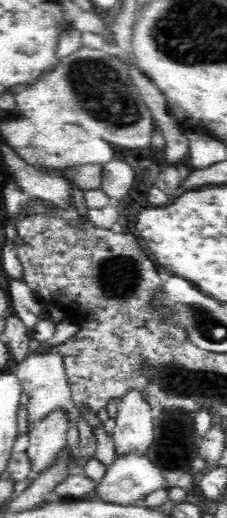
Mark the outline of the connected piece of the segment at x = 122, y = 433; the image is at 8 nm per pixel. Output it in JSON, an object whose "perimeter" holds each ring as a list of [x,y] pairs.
{"perimeter":[[[129,389],[118,404],[113,443],[117,455],[143,455],[153,441],[155,410],[149,407],[143,393]]]}

